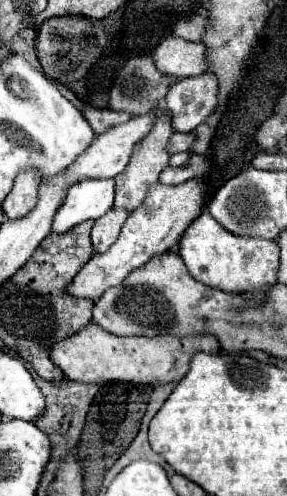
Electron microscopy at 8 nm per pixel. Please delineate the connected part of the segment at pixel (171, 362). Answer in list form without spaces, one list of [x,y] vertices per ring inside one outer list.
[[[90,322],[80,334],[74,338],[66,338],[58,342],[50,350],[52,362],[60,366],[70,380],[88,382],[88,384],[106,384],[106,382],[130,382],[130,384],[144,384],[144,386],[162,386],[170,382],[180,382],[188,370],[190,360],[196,352],[218,354],[220,346],[212,334],[202,336],[114,336],[104,328]]]

